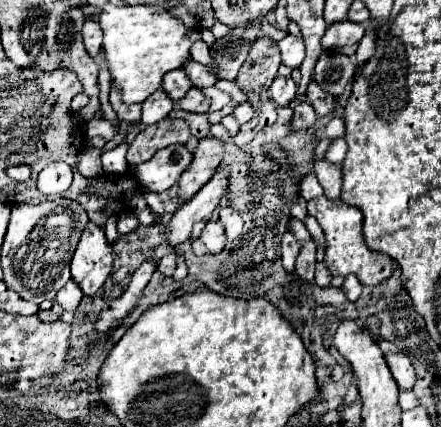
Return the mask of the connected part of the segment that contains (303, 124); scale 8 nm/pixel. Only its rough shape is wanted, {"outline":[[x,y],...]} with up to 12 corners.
{"outline":[[307,101],[293,107],[293,127],[309,129],[317,115]]}

